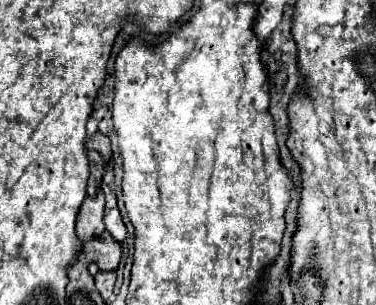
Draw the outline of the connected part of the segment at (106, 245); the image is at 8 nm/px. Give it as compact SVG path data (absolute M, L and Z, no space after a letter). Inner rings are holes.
M102 232L100 236L96 236L84 244L86 260L98 264L98 268L104 272L112 272L118 268L120 254L122 254L120 244L116 240L112 240L112 236L108 236L108 232Z

